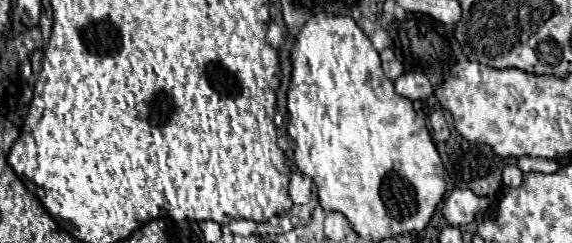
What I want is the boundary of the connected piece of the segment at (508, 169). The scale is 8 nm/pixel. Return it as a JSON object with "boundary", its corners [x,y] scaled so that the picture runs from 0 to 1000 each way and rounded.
{"boundary":[[[885,675],[881,683],[881,724],[878,724],[885,765],[909,765],[913,749],[913,708],[899,683],[899,675]]]}

